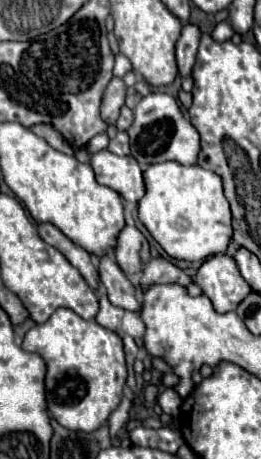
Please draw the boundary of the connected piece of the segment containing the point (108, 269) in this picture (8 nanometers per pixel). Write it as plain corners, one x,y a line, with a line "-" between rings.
111,253
101,257
99,277
101,277
101,283
107,287
109,301
115,307
121,307
125,311
139,311
141,309
141,303
137,301
137,295
135,295
137,293
135,285
123,275
123,271
119,269
119,265

